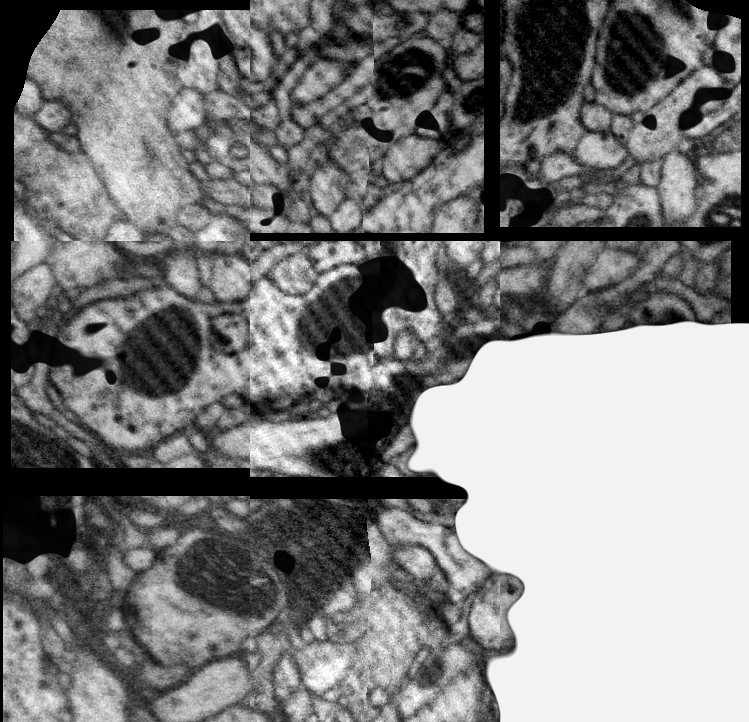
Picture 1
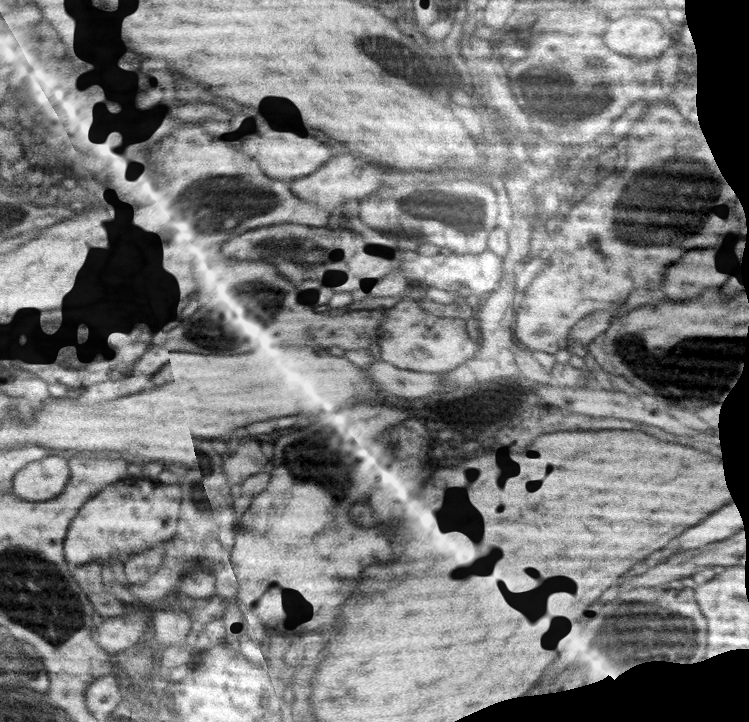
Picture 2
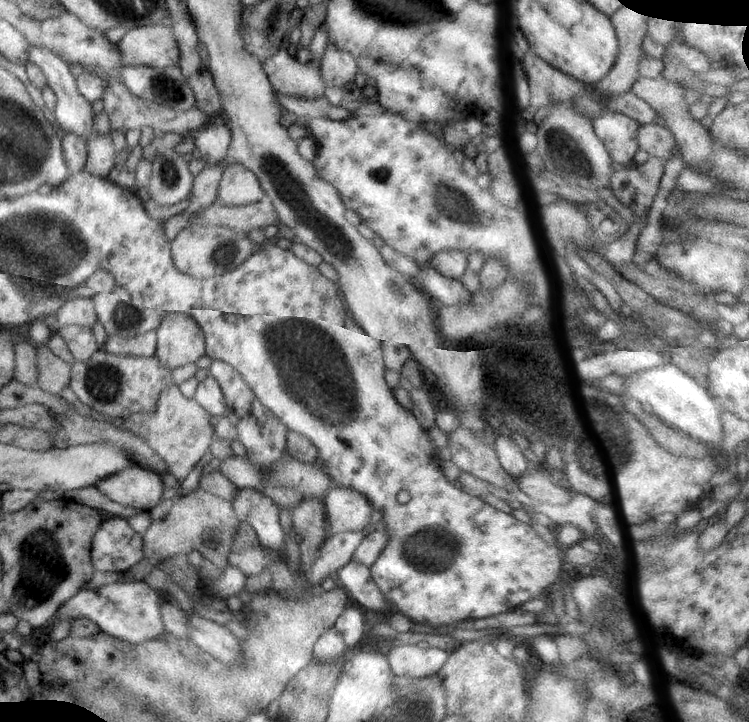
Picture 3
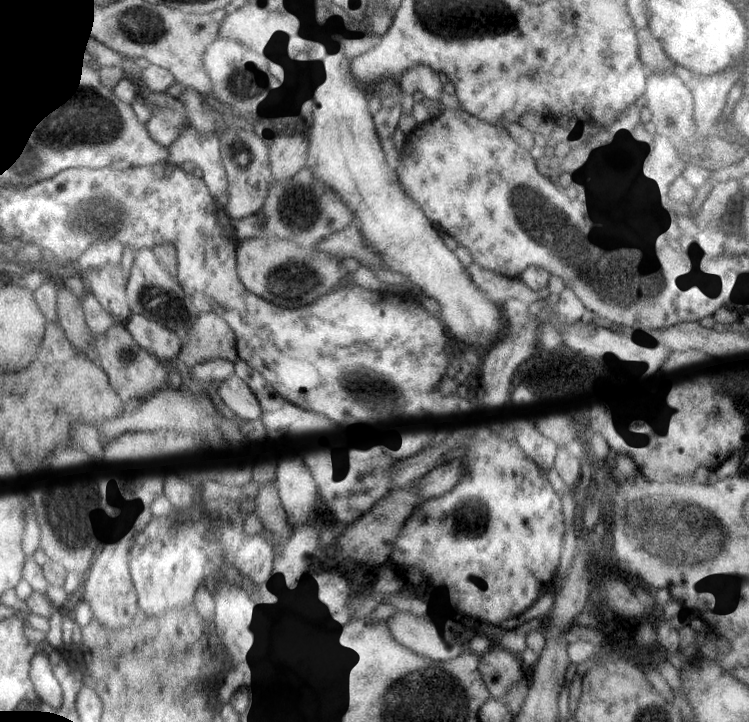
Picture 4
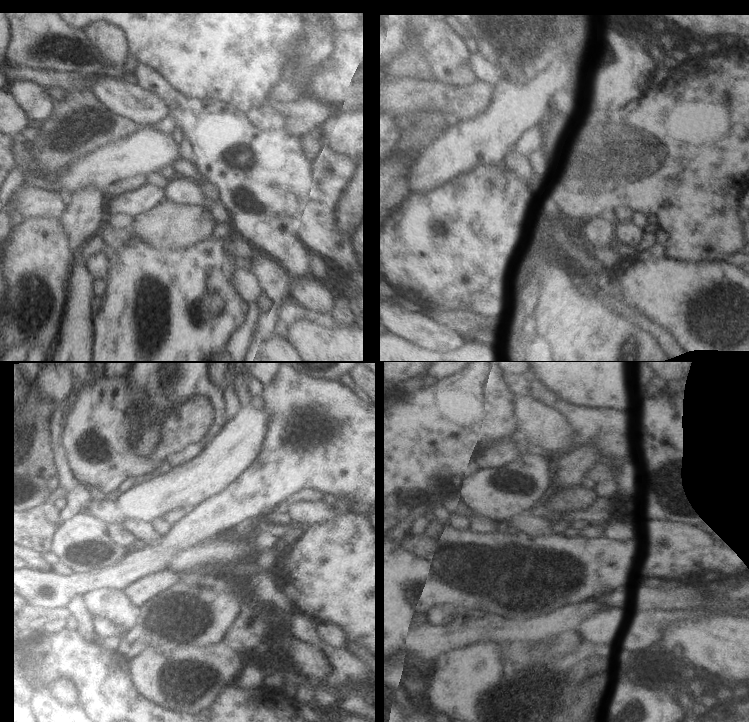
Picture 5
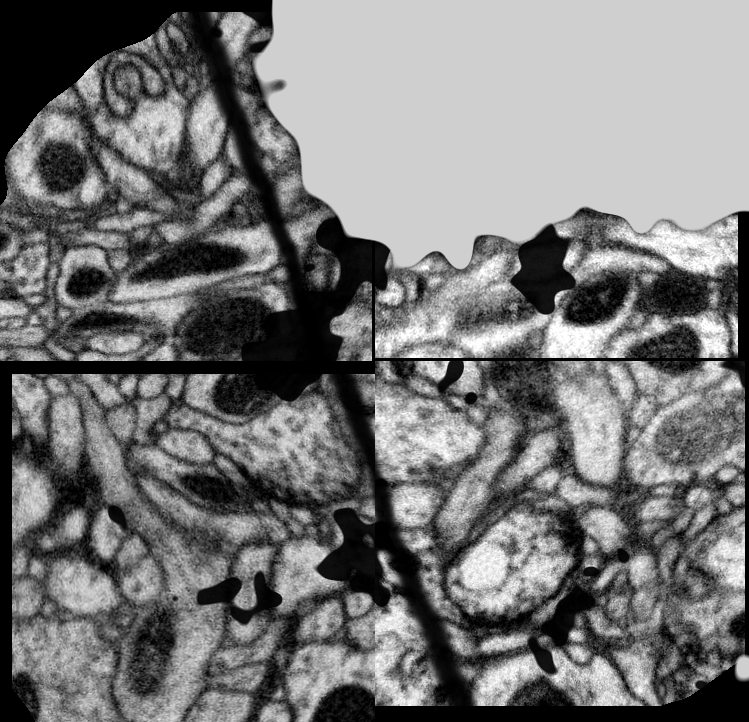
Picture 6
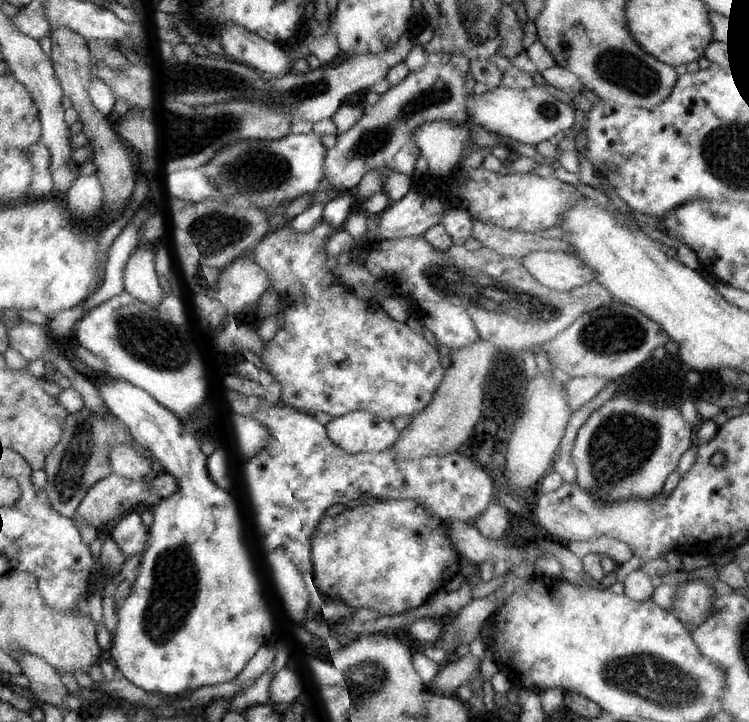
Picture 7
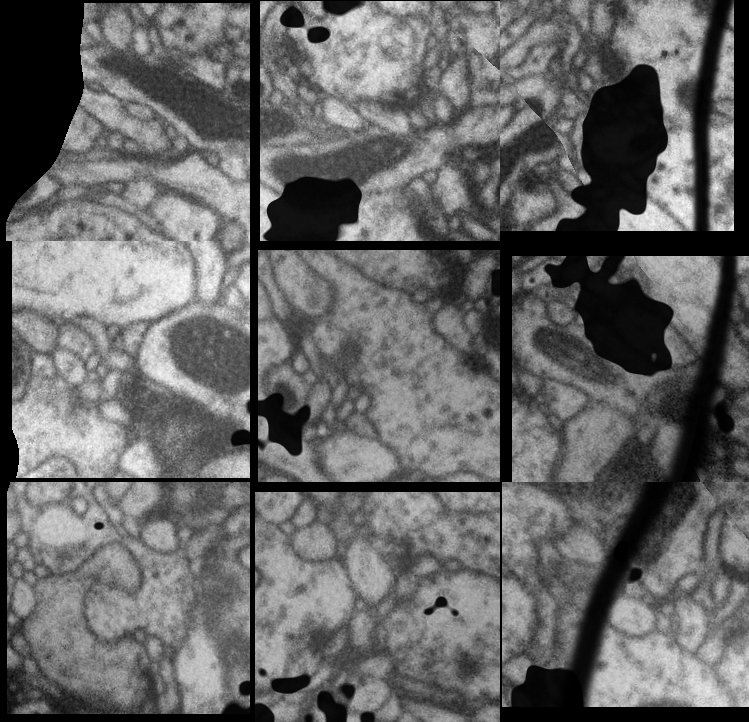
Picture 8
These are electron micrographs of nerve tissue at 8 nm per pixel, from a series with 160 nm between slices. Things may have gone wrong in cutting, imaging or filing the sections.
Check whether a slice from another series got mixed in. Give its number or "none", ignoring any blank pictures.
2

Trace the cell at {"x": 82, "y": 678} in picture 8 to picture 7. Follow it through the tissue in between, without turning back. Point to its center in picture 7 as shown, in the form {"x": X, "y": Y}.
{"x": 19, "y": 621}

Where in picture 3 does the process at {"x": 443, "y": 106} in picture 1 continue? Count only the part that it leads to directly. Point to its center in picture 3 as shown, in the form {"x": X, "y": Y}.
{"x": 146, "y": 345}

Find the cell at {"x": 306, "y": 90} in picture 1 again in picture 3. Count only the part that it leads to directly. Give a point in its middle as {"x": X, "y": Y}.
{"x": 135, "y": 488}

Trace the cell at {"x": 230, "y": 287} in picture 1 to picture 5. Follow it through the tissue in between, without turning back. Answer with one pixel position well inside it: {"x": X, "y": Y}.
{"x": 353, "y": 134}

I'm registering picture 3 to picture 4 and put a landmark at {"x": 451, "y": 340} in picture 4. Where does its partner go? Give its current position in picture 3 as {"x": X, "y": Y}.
{"x": 354, "y": 324}

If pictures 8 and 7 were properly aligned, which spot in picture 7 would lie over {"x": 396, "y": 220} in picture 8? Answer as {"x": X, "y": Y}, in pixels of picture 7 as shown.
{"x": 284, "y": 166}

